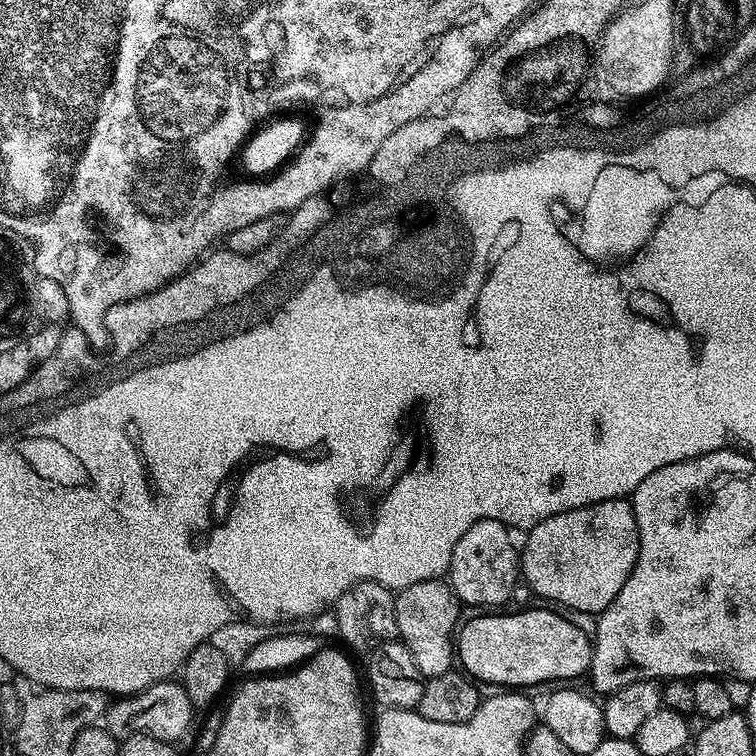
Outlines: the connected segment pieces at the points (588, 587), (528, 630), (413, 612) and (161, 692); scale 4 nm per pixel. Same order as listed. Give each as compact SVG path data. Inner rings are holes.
M627 499L603 500L597 504L590 506L582 506L578 510L566 510L562 514L554 514L550 518L546 518L542 522L538 522L538 526L527 529L524 540L524 548L519 553L520 570L522 573L523 583L528 583L538 595L541 601L551 602L553 605L559 606L561 609L573 608L576 612L593 612L599 614L610 606L610 602L614 602L614 598L618 598L618 590L622 590L622 586L626 586L626 578L630 578L630 574L634 570L634 562L638 558L638 546L640 545L640 535L638 534L638 526L636 525L636 515L632 509L631 503Z
M548 606L540 607L544 608L528 608L525 610L525 612L508 612L505 614L505 616L496 616L500 614L476 614L480 616L474 617L468 625L466 625L467 623L465 623L458 634L458 652L459 655L460 652L462 655L464 655L461 660L459 657L459 667L463 669L463 671L467 673L467 675L471 677L473 681L481 682L480 680L485 680L485 682L488 684L504 684L500 686L503 686L505 689L508 690L524 690L527 689L527 684L544 684L547 682L547 680L560 680L556 682L572 682L575 681L572 680L575 678L575 676L580 676L583 674L583 672L585 675L585 673L587 673L592 666L592 649L594 647L593 641L590 639L589 633L587 636L587 634L584 633L583 630L580 629L574 621L567 620L567 618L564 616L559 616L559 614L564 615L561 614L559 611L553 610L551 607Z
M443 579L414 582L414 586L399 589L395 597L398 640L410 650L414 658L414 666L418 666L418 670L426 678L441 676L453 671L454 637L461 623L462 605L453 592L452 585ZM456 623L458 623L457 626Z
M169 678L160 680L141 692L113 699L102 717L102 724L120 742L129 736L149 736L165 742L177 742L187 734L188 727L192 724L192 712L194 713L194 706L183 683Z

